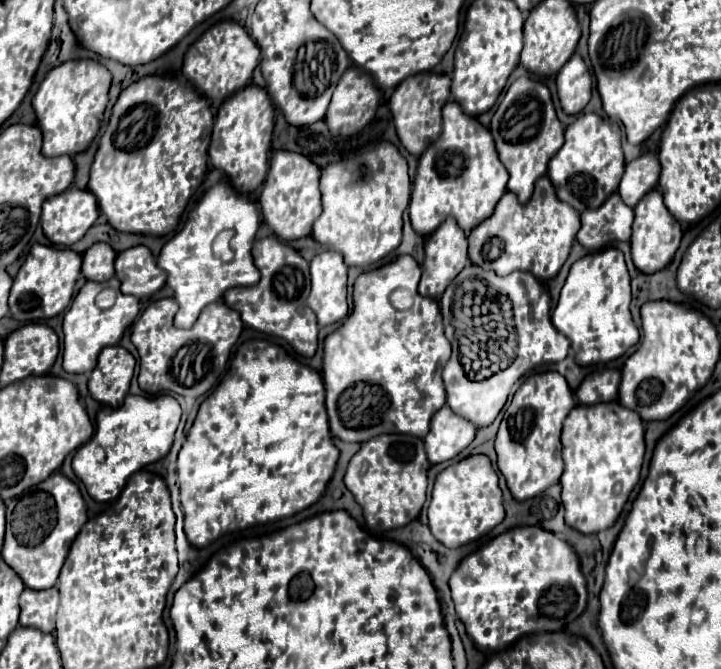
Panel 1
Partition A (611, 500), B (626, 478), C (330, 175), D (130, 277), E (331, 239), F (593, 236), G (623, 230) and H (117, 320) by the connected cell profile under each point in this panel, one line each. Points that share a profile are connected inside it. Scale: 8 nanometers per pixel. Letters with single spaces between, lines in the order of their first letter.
A B
C E
D
F G
H

